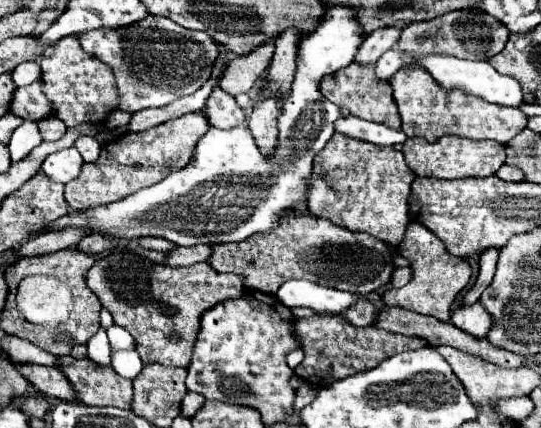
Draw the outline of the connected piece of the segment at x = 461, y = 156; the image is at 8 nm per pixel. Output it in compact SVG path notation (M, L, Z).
M410 137L402 145L404 159L408 167L418 177L434 179L456 179L456 177L488 177L494 175L506 161L506 151L502 143L496 141L472 141L464 137L442 137L440 141L428 143L420 137Z

